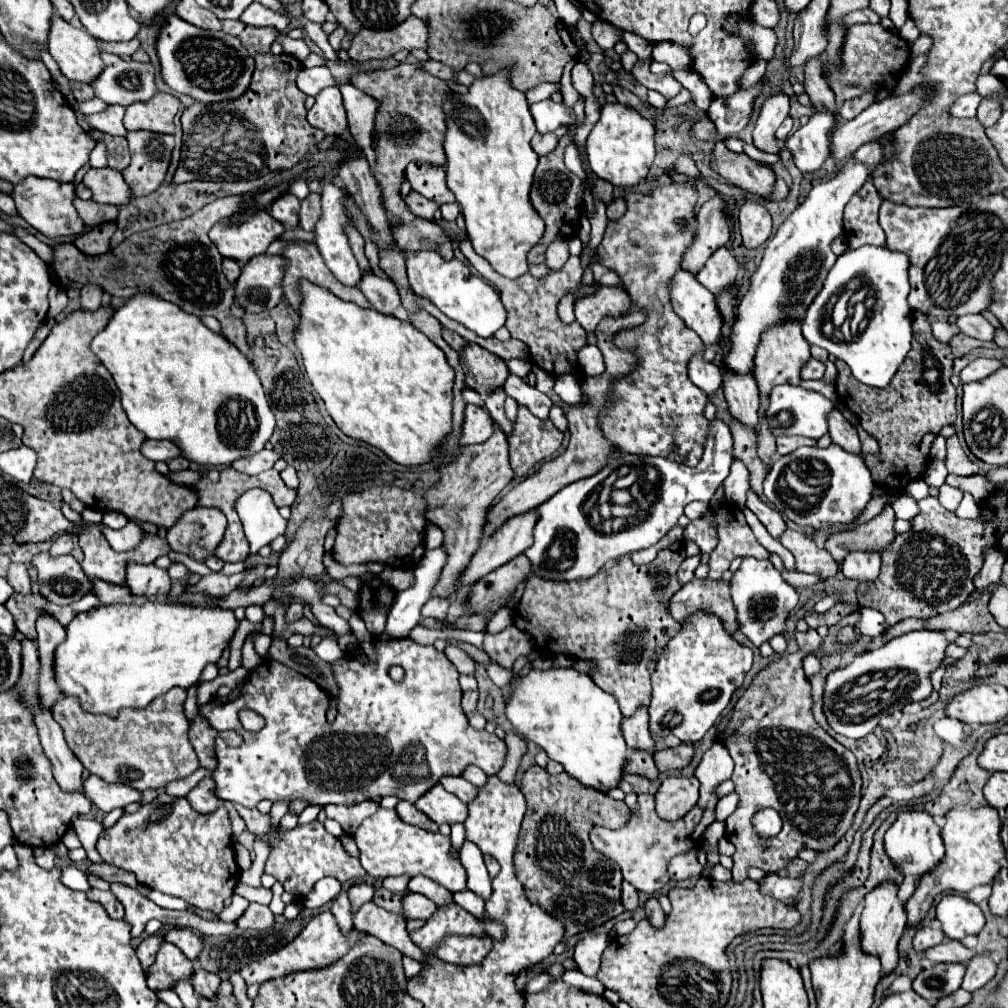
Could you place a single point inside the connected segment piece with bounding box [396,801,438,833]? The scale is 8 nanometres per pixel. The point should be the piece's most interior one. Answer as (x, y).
(408, 813)

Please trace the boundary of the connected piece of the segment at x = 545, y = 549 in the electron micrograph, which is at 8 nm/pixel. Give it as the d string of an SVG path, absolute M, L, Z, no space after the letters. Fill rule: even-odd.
M718 419L710 423L710 435L706 441L704 457L696 467L678 465L674 461L666 461L662 457L644 457L644 455L628 455L622 453L614 459L614 469L606 465L600 473L580 479L562 491L558 491L552 499L538 507L540 519L534 527L534 543L524 551L524 555L532 563L532 575L550 579L550 581L578 581L594 577L602 565L610 559L618 559L630 555L634 551L646 549L660 541L672 527L676 527L684 507L690 501L710 501L714 491L728 477L732 465L732 435L730 427ZM620 467L628 467L638 475L640 493L644 495L644 517L628 517L628 525L612 535L596 531L588 521L588 501L598 491L598 487L608 479L610 473Z

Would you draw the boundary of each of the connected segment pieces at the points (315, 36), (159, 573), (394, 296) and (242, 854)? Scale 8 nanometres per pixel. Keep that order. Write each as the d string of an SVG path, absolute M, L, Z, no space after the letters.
M300 17L300 21L302 21L302 27L306 29L306 35L322 49L322 53L324 53L324 57L326 59L332 59L332 61L336 61L338 57L336 57L336 53L334 53L334 49L330 47L330 43L328 43L328 35L324 33L324 29L322 29L322 25L316 25L316 23L312 23L312 21L308 21L308 19L304 19L304 17Z
M128 561L126 587L130 589L132 595L164 597L170 591L170 577L168 577L166 569L160 569L154 563L144 565L144 563L136 563L136 561Z
M370 273L370 275L364 275L358 287L372 303L372 307L382 315L394 315L394 311L400 307L400 295L390 279Z
M236 843L236 845L234 845L234 853L236 853L236 863L238 863L238 867L240 867L240 869L248 869L250 863L252 863L248 849L242 847L240 843Z

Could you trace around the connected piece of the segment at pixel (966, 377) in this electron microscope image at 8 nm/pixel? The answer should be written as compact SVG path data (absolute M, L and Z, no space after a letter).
M980 357L980 359L972 361L968 367L964 367L964 369L960 371L960 379L962 379L962 383L982 381L982 379L990 377L992 373L996 373L1000 367L1004 367L1004 365L1002 365L1002 361L998 361L998 359L984 359L984 357Z

